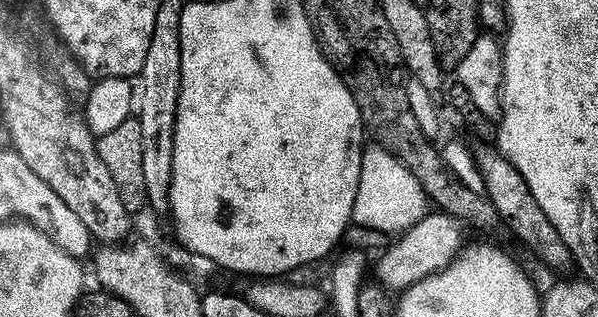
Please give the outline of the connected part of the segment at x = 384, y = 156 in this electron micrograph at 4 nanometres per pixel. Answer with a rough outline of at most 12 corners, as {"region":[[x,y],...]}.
{"region":[[377,145],[362,152],[353,222],[403,233],[428,213],[420,181]]}

